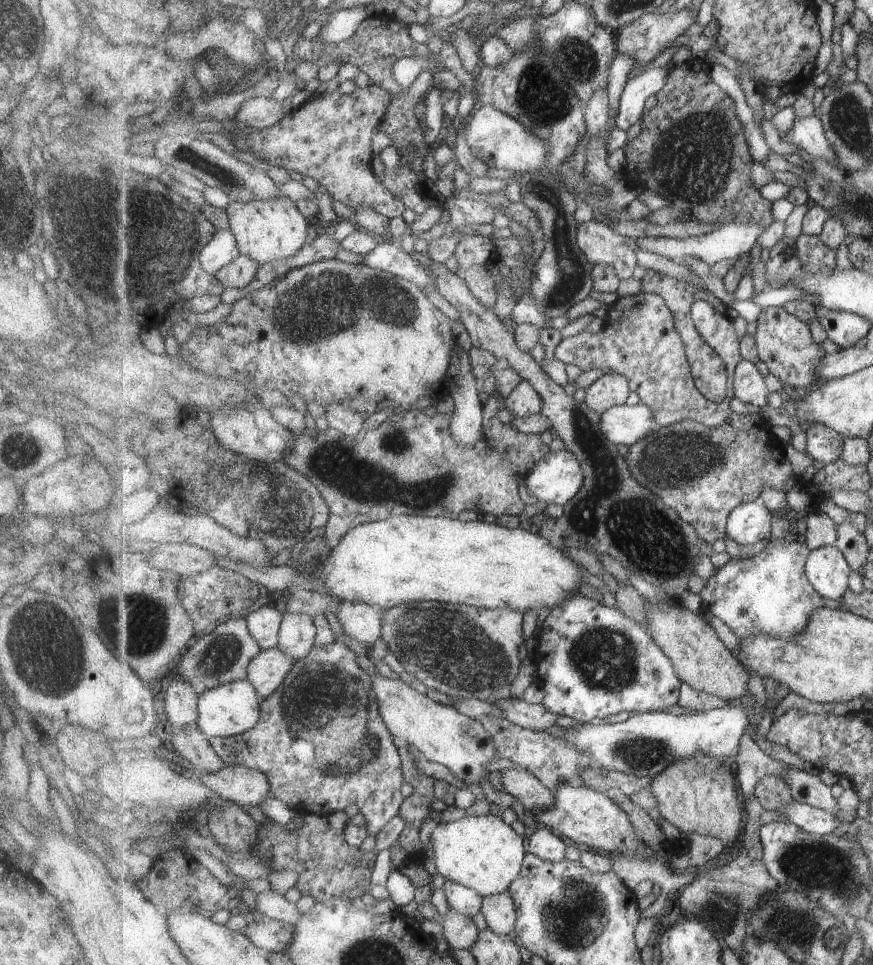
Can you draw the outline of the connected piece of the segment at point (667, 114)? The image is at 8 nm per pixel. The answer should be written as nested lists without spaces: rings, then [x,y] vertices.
[[[682,63],[674,66],[666,79],[665,88],[656,94],[656,105],[640,120],[641,132],[624,147],[625,164],[620,167],[616,179],[623,179],[629,185],[662,196],[671,210],[679,212],[679,216],[682,213],[681,222],[694,221],[721,227],[755,222],[765,228],[770,226],[773,222],[773,202],[767,200],[755,187],[755,180],[751,180],[751,176],[755,176],[755,159],[750,151],[745,126],[737,116],[733,98],[713,82],[705,64]]]

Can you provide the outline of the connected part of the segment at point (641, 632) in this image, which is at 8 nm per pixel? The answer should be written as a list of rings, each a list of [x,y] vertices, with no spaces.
[[[580,593],[567,598],[544,620],[537,633],[538,646],[531,654],[539,668],[539,685],[544,691],[541,704],[547,710],[561,716],[570,716],[580,723],[593,718],[607,718],[620,712],[632,715],[646,712],[660,712],[680,701],[683,681],[675,670],[674,661],[650,631],[631,620],[619,608],[608,608],[601,601],[591,600]]]

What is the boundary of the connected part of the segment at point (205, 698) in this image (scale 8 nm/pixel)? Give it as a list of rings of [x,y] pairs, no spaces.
[[[248,678],[212,688],[198,698],[198,726],[210,738],[242,735],[259,724],[259,720],[262,719],[263,701],[258,689]]]

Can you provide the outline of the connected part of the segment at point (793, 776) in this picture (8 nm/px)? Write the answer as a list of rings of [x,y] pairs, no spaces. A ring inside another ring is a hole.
[[[789,766],[789,776],[781,778],[792,788],[792,798],[801,804],[808,804],[831,812],[835,818],[839,818],[839,802],[831,796],[831,787],[821,781],[819,775],[809,774],[804,770]]]

